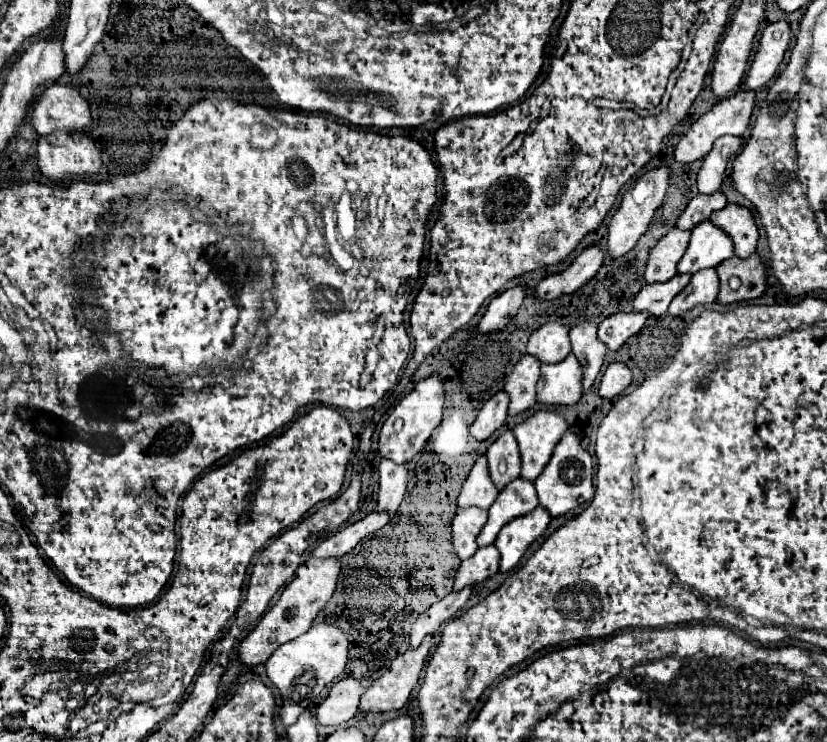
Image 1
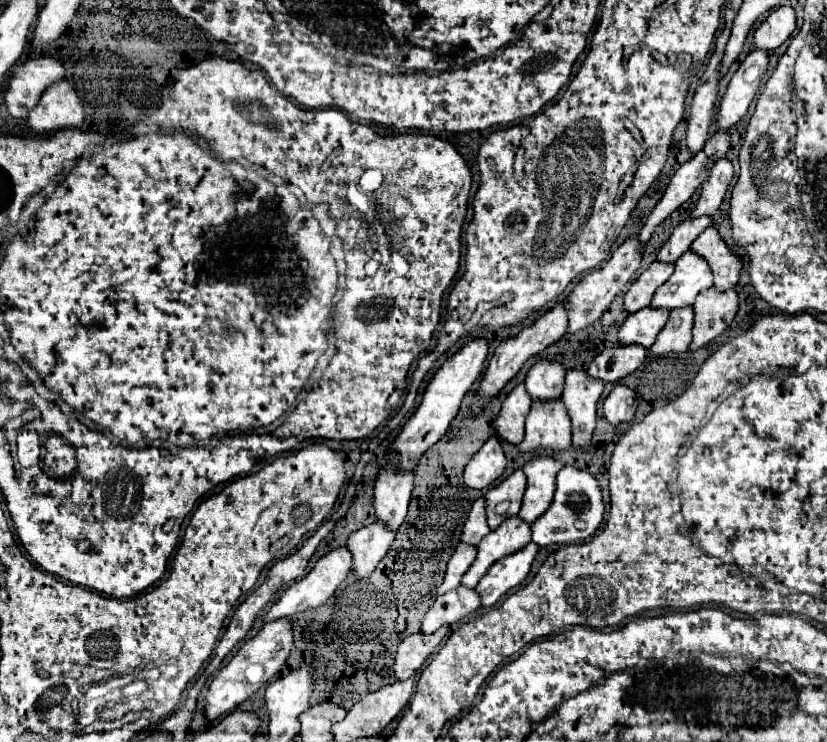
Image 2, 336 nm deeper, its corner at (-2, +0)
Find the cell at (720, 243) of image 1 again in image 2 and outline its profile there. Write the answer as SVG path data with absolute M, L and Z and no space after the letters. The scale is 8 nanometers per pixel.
M688 249L676 263L672 277L654 293L652 307L676 309L692 305L702 289L712 287L712 273L700 255L692 255Z

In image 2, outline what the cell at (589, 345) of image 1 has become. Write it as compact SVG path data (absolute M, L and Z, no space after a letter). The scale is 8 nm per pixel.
M568 369L564 385L564 405L572 419L572 445L588 449L596 427L596 403L604 391L602 379L592 379L584 369Z

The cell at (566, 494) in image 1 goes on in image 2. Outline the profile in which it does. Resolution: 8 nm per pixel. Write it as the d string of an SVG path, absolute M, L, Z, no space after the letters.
M566 465L556 475L556 495L552 499L552 507L536 523L532 523L532 541L540 547L548 547L554 543L578 543L588 539L602 523L604 517L604 503L598 481L578 467Z

